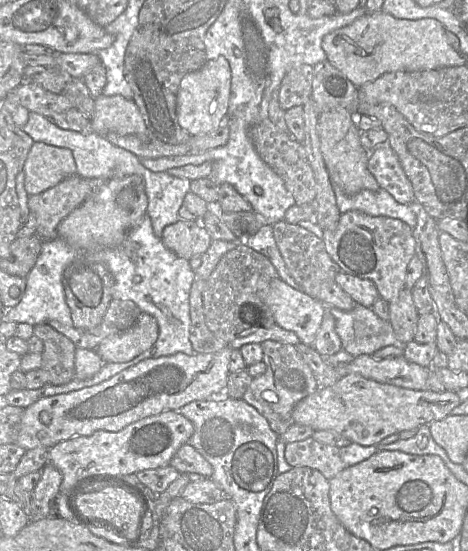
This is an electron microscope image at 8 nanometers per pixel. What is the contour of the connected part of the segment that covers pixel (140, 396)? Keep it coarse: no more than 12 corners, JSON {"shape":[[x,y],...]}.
{"shape":[[232,350],[148,358],[24,410],[50,448],[225,392]]}

